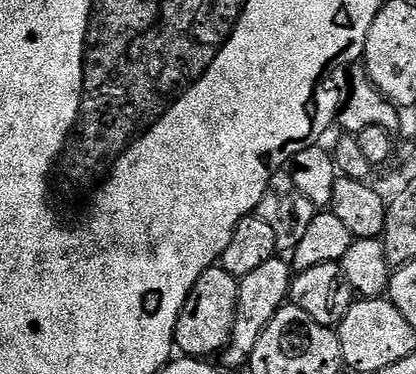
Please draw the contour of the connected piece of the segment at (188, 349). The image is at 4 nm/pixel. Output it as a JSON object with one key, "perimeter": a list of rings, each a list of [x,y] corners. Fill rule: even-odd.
{"perimeter":[[[220,265],[208,267],[199,277],[199,281],[195,281],[195,285],[177,318],[173,334],[176,350],[185,357],[213,357],[216,351],[217,354],[224,352],[225,348],[229,346],[229,338],[235,325],[238,297],[239,280],[231,273],[227,273],[227,269],[223,269]]]}

